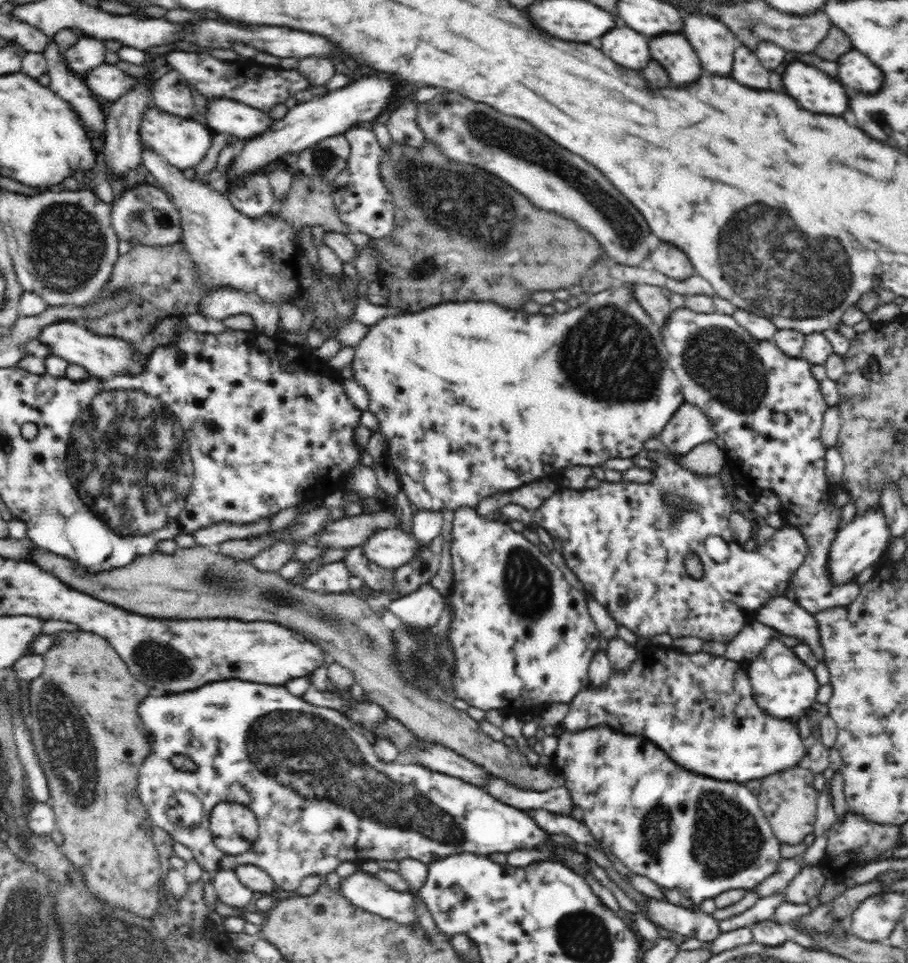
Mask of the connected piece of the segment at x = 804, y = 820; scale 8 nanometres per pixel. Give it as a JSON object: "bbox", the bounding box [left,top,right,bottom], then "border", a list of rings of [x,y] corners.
{"bbox":[757,766,818,846],"border":[[[796,766],[762,778],[757,798],[780,843],[794,846],[815,832],[818,793],[814,787],[814,774],[810,770]]]}

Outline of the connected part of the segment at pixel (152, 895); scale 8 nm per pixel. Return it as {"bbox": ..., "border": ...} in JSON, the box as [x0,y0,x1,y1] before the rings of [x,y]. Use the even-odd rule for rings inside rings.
{"bbox":[27,629,161,918],"border":[[[82,629],[75,631],[59,631],[54,634],[55,643],[43,654],[45,662],[42,674],[27,682],[29,687],[29,715],[27,724],[31,732],[31,740],[33,747],[36,748],[36,758],[40,763],[42,770],[46,772],[46,780],[50,789],[50,800],[48,803],[55,810],[57,819],[57,828],[64,835],[64,844],[60,847],[60,851],[66,855],[67,860],[82,874],[86,887],[90,889],[90,893],[94,897],[104,901],[106,905],[116,906],[122,910],[126,910],[132,914],[142,918],[153,917],[159,910],[159,890],[161,884],[160,878],[160,855],[156,851],[156,846],[152,840],[153,823],[151,822],[148,811],[144,809],[144,805],[139,798],[137,791],[139,768],[142,761],[147,757],[151,744],[148,730],[144,728],[141,722],[137,708],[140,702],[147,696],[150,696],[149,686],[143,682],[136,680],[128,670],[126,663],[120,658],[113,646],[101,636],[93,634]],[[72,796],[76,798],[76,802],[80,806],[72,804]]]}

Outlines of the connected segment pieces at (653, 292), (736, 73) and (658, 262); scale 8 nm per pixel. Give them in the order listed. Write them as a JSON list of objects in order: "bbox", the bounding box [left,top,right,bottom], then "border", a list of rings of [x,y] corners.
[{"bbox":[632,284,672,328],"border":[[[632,284],[632,295],[660,328],[669,320],[672,306],[661,287],[648,284]]]},{"bbox":[732,44,770,90],"border":[[[743,44],[734,50],[732,76],[736,78],[736,82],[748,88],[758,88],[758,90],[770,88],[770,71],[760,62],[756,52]]]},{"bbox":[648,242,695,280],"border":[[[661,242],[657,248],[650,253],[648,266],[672,280],[686,280],[695,274],[695,268],[690,262],[688,255],[678,247]]]}]

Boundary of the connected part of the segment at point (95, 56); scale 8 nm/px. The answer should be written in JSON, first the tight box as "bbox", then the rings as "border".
{"bbox":[63,36,108,79],"border":[[[80,36],[78,42],[70,48],[63,49],[63,57],[67,66],[72,72],[79,74],[84,79],[84,76],[104,63],[104,56],[108,51],[102,40]]]}

